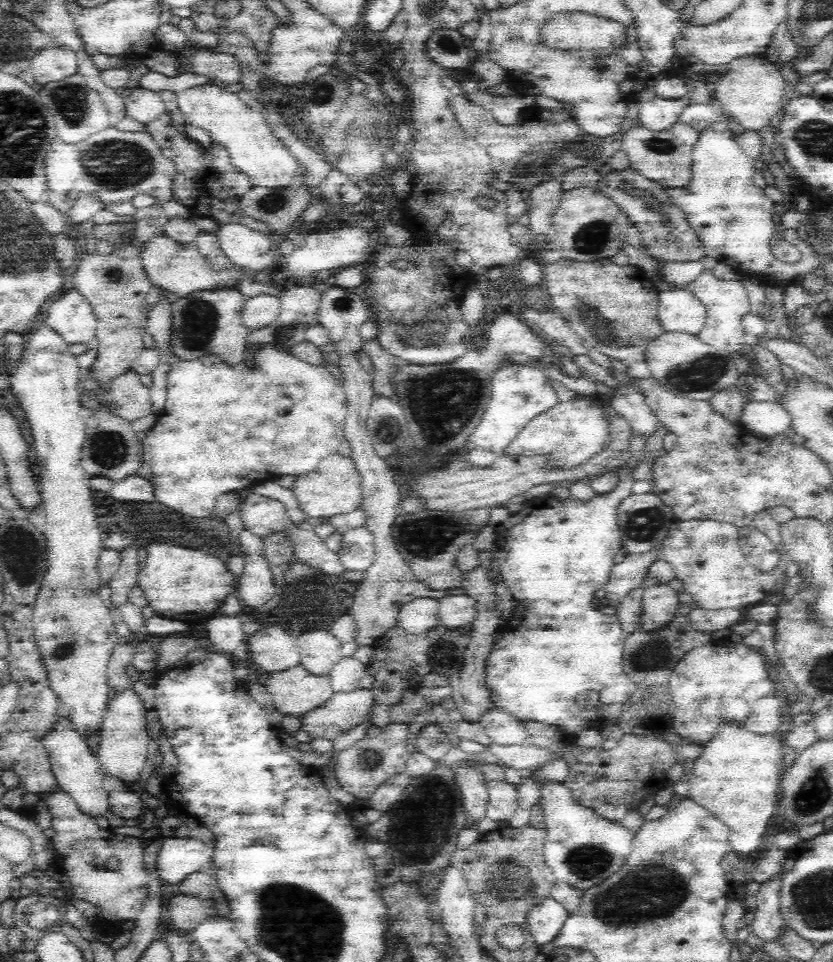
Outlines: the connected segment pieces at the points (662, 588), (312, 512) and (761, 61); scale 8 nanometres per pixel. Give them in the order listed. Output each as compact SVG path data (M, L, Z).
M669 584L644 588L641 629L648 633L666 629L678 611L678 595Z
M338 454L328 456L316 466L313 472L296 476L291 487L299 508L304 512L305 518L331 517L356 510L361 506L361 477L356 464L351 457Z
M746 54L734 58L728 64L726 72L715 82L713 100L720 103L746 131L758 131L764 126L775 124L784 111L787 85L780 72L780 65L775 58L764 55Z

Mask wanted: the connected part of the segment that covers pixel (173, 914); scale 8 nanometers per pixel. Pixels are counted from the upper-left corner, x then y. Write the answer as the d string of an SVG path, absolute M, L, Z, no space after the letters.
M179 891L167 901L166 906L174 929L190 931L208 917L206 906L202 900Z

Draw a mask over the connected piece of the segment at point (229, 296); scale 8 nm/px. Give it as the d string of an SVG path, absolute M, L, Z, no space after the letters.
M237 287L230 291L196 291L180 300L175 299L171 304L171 327L168 338L168 351L180 360L196 360L212 355L222 360L224 366L238 367L246 362L248 328L243 325L242 313L245 299Z

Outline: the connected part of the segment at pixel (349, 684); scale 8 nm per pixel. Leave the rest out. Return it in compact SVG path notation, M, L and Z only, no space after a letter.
M353 656L342 657L328 674L332 690L337 692L352 692L358 689L360 680L367 676L365 666Z

